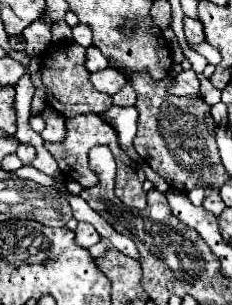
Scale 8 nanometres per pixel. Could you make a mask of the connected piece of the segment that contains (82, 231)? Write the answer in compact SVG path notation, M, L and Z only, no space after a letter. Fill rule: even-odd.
M78 223L74 233L76 233L76 243L84 249L88 249L100 241L100 235L96 233L96 229L90 223Z

